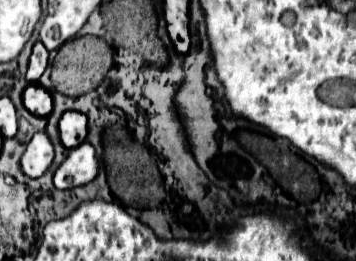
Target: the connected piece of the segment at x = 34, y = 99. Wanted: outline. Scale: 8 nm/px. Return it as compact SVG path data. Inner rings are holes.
M30 84L22 94L24 106L36 114L36 116L48 116L54 110L54 100L48 90L44 90L40 84Z

